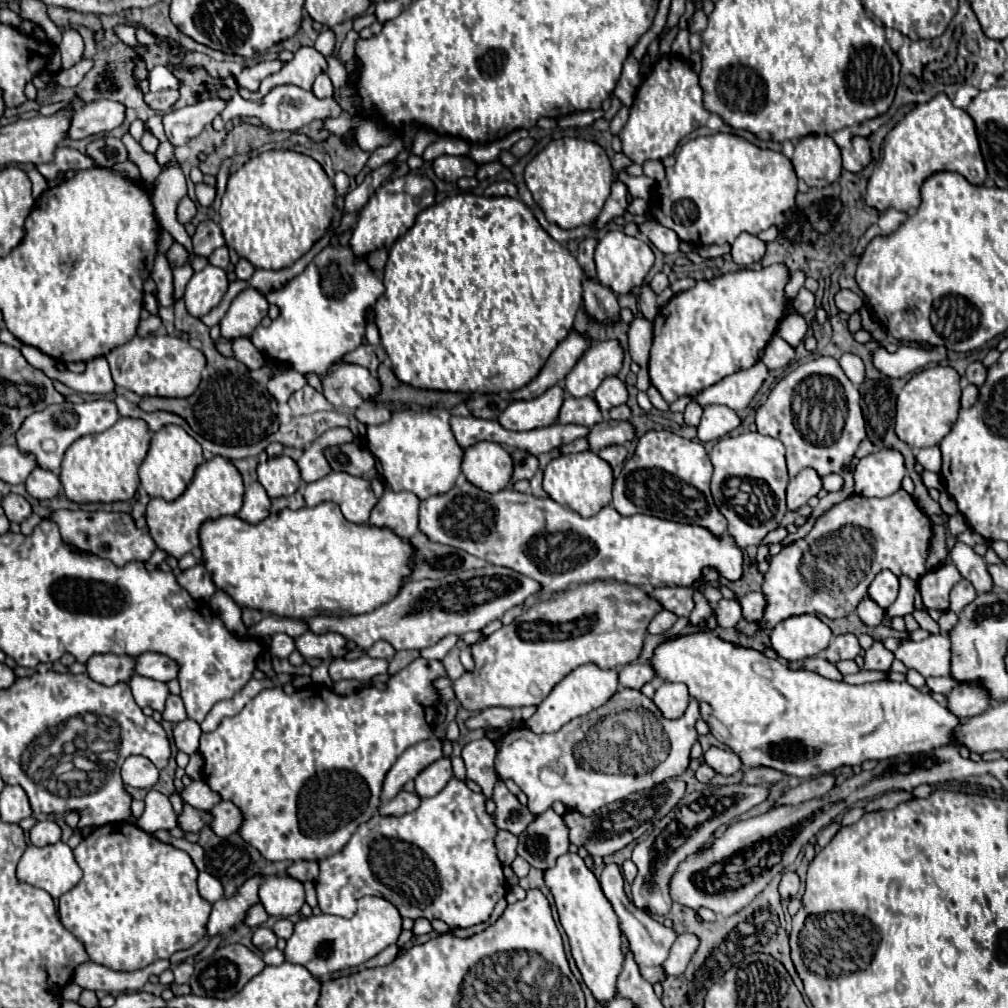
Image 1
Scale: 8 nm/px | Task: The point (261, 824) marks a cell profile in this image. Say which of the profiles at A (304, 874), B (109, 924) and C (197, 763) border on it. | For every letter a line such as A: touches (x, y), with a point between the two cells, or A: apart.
A: touches (306, 859)
B: apart
C: touches (203, 763)

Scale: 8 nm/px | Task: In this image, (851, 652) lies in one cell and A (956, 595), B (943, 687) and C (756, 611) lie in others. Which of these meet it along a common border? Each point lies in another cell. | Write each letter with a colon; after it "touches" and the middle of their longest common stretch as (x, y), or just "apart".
A: apart
B: apart
C: apart

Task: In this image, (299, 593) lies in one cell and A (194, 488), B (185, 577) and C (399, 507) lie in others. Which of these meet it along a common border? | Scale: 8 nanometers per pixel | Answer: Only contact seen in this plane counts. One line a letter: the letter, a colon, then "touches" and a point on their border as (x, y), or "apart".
A: touches (207, 520)
B: touches (209, 574)
C: touches (389, 530)

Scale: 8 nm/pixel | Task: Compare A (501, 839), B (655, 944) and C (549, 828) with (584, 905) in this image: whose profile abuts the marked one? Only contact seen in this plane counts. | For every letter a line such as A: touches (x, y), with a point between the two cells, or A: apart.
A: apart
B: touches (611, 905)
C: touches (555, 861)

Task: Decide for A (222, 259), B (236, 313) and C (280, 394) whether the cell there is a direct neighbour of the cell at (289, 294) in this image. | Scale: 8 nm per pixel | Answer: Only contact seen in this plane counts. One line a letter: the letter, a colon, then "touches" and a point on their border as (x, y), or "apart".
A: apart
B: touches (253, 330)
C: touches (296, 370)

